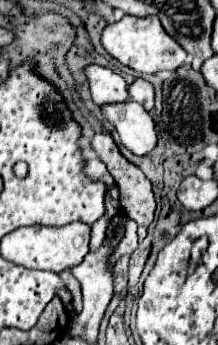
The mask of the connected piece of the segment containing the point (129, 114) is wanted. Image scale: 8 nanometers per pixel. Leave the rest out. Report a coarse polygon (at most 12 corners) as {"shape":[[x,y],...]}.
{"shape":[[111,104],[103,114],[135,156],[157,146],[155,122],[141,104]]}

